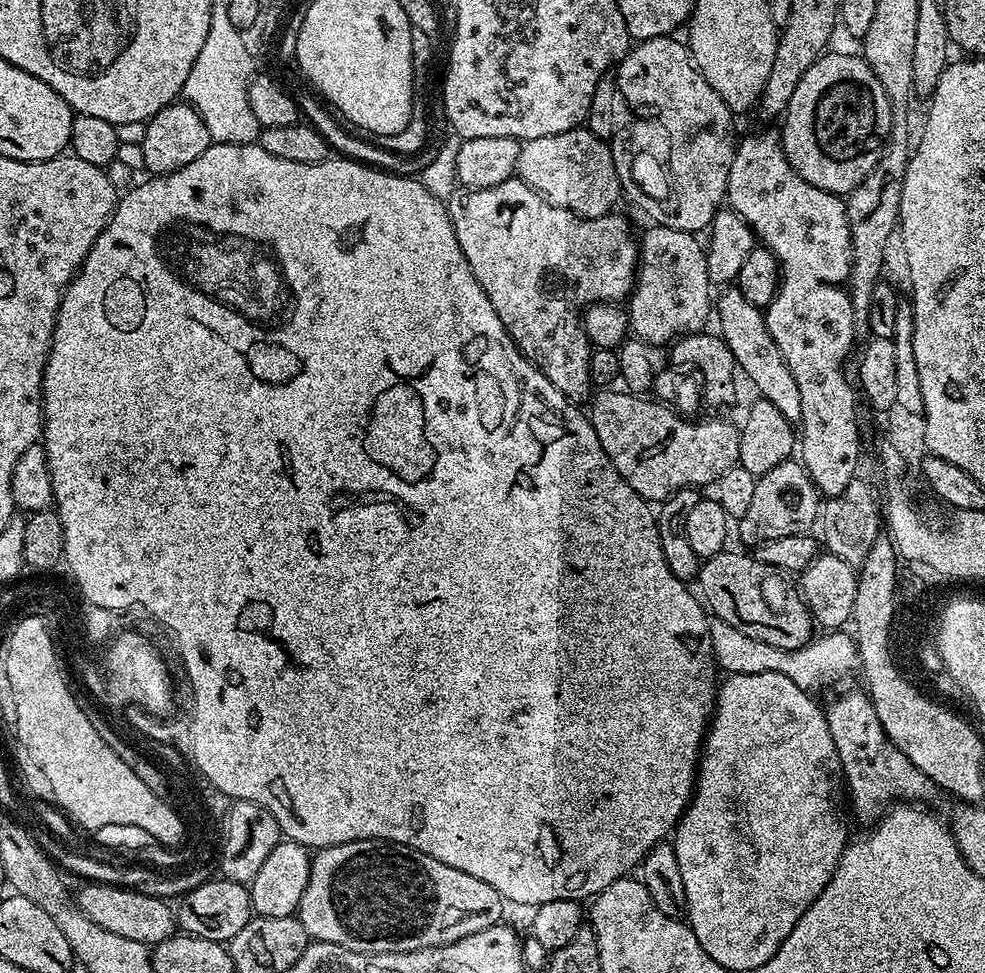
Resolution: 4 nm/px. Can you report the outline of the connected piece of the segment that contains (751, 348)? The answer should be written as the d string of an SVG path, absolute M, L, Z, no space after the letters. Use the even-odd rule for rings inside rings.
M728 286L719 293L714 304L715 319L720 319L719 335L736 361L737 369L745 376L759 395L768 400L786 419L799 422L802 418L802 394L798 390L798 382L794 382L794 374L790 374L790 366L786 366L786 358L778 350L774 338L770 338L770 330L764 321L762 308L750 302L736 286Z

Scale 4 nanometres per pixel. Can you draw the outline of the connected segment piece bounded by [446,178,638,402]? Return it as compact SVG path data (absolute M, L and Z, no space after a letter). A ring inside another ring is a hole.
M513 178L506 182L498 182L498 186L490 186L488 189L470 188L467 190L457 190L446 203L448 213L452 219L452 225L454 226L454 234L458 234L458 242L466 254L466 262L470 262L470 270L474 270L474 278L478 278L482 290L486 290L486 298L490 298L490 306L494 306L494 314L498 314L498 318L502 318L502 326L506 326L510 338L516 344L516 349L565 398L573 402L581 402L580 400L584 399L584 401L587 401L594 388L592 379L590 378L590 358L594 349L588 343L588 339L584 333L581 316L584 309L590 304L620 302L631 293L638 279L638 240L635 235L632 237L631 226L622 217L616 216L617 214L599 216L598 218L590 218L589 220L584 216L575 216L570 210L554 206L549 200L544 199L543 196L535 195L532 188L526 186L526 182L522 182L518 178Z

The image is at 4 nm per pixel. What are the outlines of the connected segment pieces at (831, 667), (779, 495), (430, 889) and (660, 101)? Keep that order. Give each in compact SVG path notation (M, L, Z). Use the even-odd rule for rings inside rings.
M713 619L710 623L710 638L712 639L712 654L721 669L728 674L766 674L781 672L794 682L794 686L805 690L820 688L832 684L839 676L847 672L857 671L860 654L856 650L855 639L847 636L847 631L832 630L824 636L813 638L806 646L795 648L789 652L778 646L770 646L770 642L758 642L758 638L750 638L750 634L742 634L742 630L734 630L726 622Z
M795 459L774 466L766 475L759 477L754 486L754 498L750 510L739 520L740 540L744 544L759 546L774 538L790 538L790 534L803 536L816 528L821 519L822 497L816 483Z
M355 840L354 842L342 842L338 846L321 848L312 856L310 878L300 899L298 918L313 941L321 944L337 944L346 950L355 952L390 954L391 952L413 952L423 948L436 948L440 944L449 944L455 940L466 938L470 934L478 934L478 930L486 930L490 926L501 923L503 916L500 915L503 914L504 908L506 909L504 897L498 894L498 890L494 890L494 886L482 882L482 878L474 878L471 874L462 874L462 870L454 870L454 866L446 866L442 862L438 862L438 858L430 858L413 848L403 848L400 844L389 844L387 840Z
M659 36L639 41L617 65L612 113L615 130L610 147L625 199L645 207L645 214L653 220L661 219L663 212L676 212L665 217L668 227L696 234L711 225L714 214L727 197L730 166L738 140L734 138L732 109L697 70L687 45L676 39Z

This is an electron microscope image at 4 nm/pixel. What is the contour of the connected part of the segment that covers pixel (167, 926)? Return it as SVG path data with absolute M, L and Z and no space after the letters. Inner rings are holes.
M88 882L83 887L80 893L75 893L75 907L81 908L84 916L90 918L90 922L102 926L102 930L110 930L110 934L118 934L121 938L131 938L133 942L142 942L149 946L155 946L177 935L176 913L165 901L150 894L115 888L112 884Z

